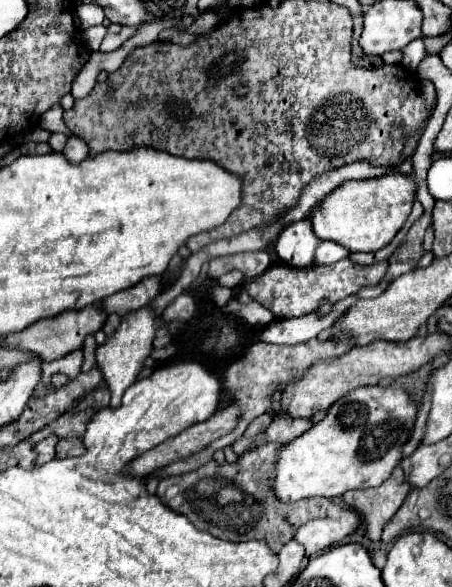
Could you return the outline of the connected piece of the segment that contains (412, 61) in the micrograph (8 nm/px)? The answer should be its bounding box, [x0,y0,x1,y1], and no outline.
[401,37,429,71]

